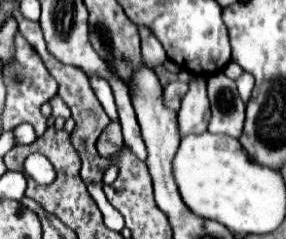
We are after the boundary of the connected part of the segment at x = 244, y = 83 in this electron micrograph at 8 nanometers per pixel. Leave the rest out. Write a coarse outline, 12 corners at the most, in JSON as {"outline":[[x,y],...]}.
{"outline":[[250,73],[235,82],[238,95],[248,103],[254,87]]}

